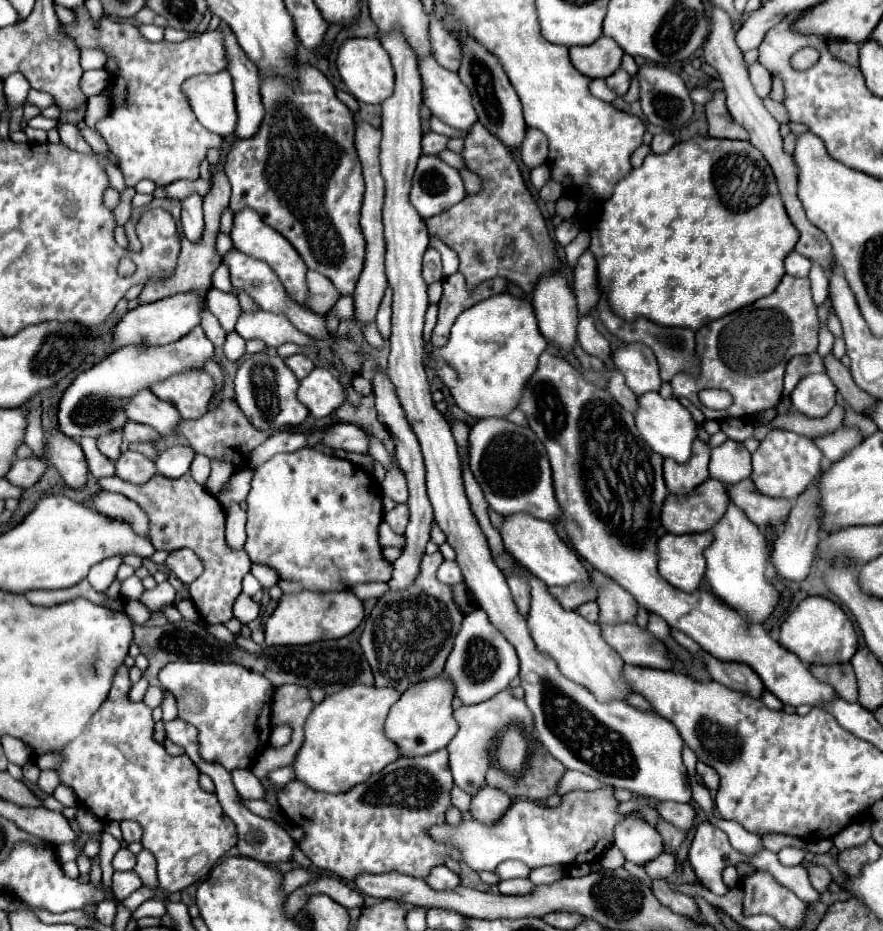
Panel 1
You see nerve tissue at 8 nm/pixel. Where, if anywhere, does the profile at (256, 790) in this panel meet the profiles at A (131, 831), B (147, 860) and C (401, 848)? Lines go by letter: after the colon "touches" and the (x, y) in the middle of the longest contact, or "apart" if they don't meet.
A: apart
B: apart
C: touches (262, 785)

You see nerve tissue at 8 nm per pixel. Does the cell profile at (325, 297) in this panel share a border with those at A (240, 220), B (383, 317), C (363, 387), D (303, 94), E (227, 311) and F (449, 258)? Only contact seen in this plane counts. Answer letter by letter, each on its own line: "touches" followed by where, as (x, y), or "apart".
A: touches (307, 288)
B: apart
C: apart
D: touches (328, 278)
E: apart
F: apart

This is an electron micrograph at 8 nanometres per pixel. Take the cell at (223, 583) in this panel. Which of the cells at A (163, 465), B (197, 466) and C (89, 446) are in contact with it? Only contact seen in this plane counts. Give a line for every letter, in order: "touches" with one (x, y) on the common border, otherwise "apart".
A: touches (171, 477)
B: touches (195, 480)
C: touches (106, 476)

